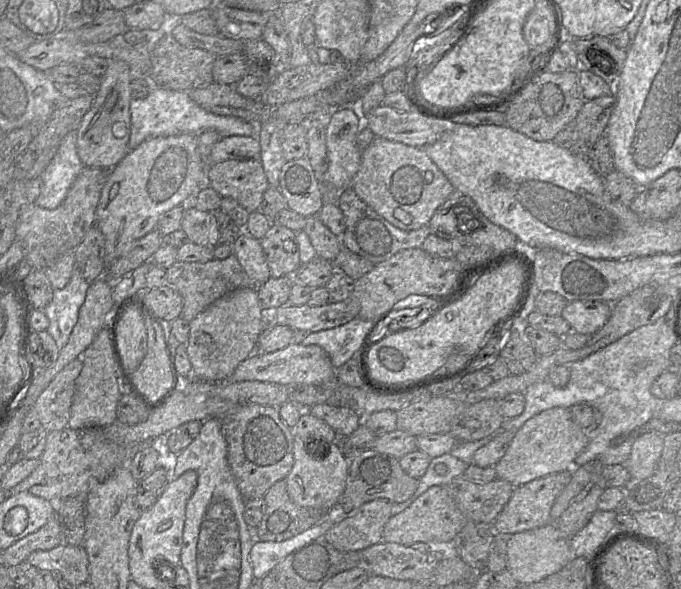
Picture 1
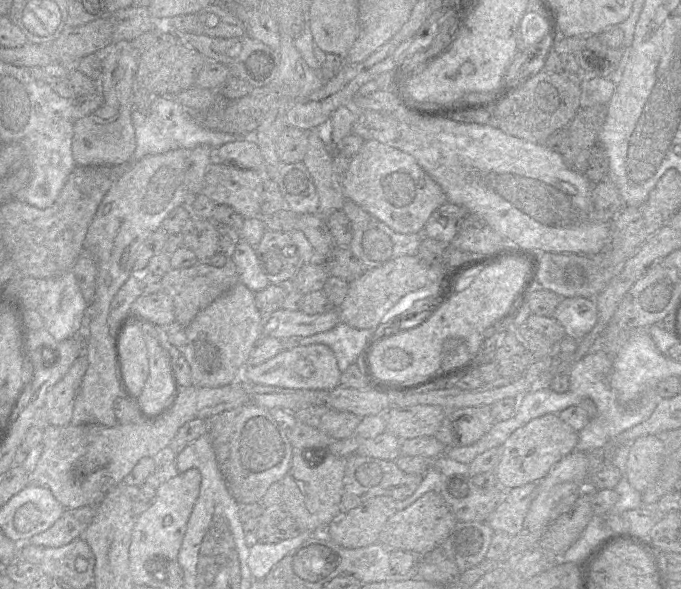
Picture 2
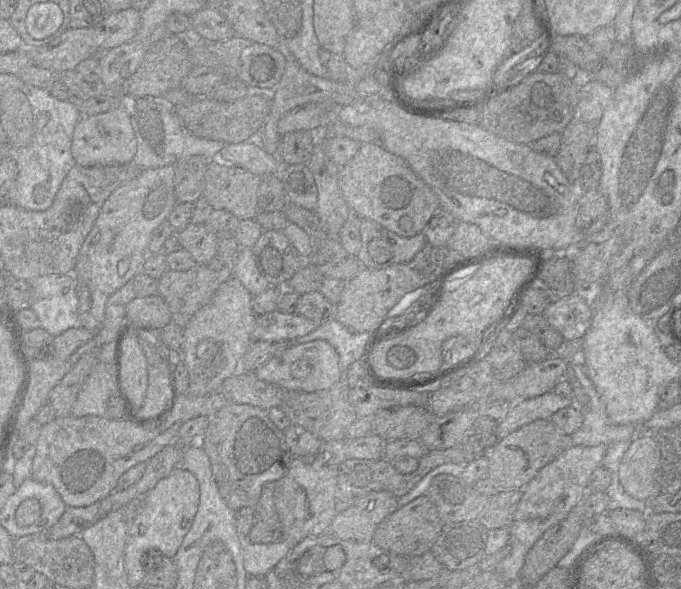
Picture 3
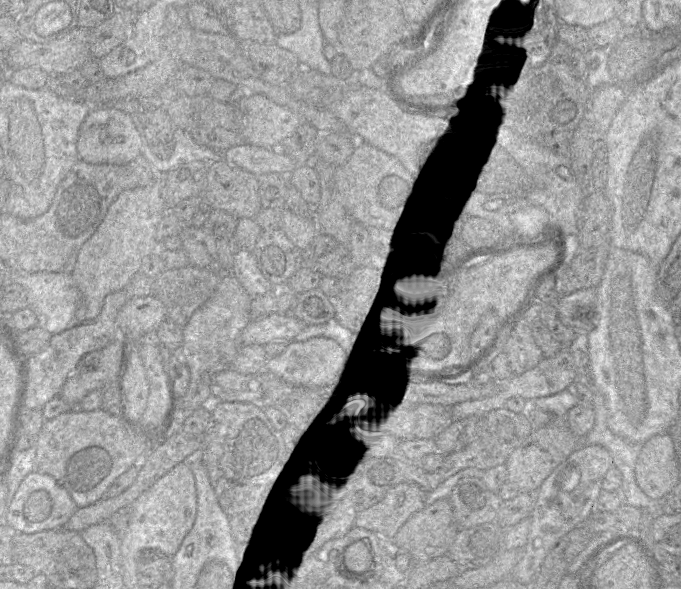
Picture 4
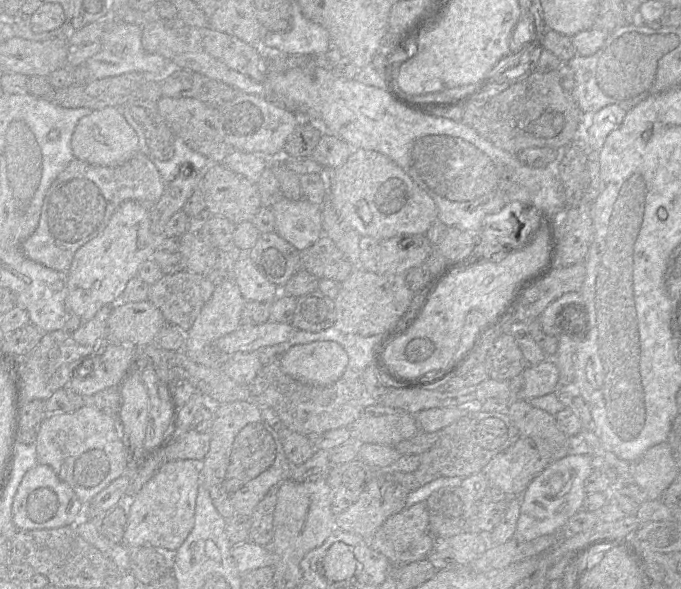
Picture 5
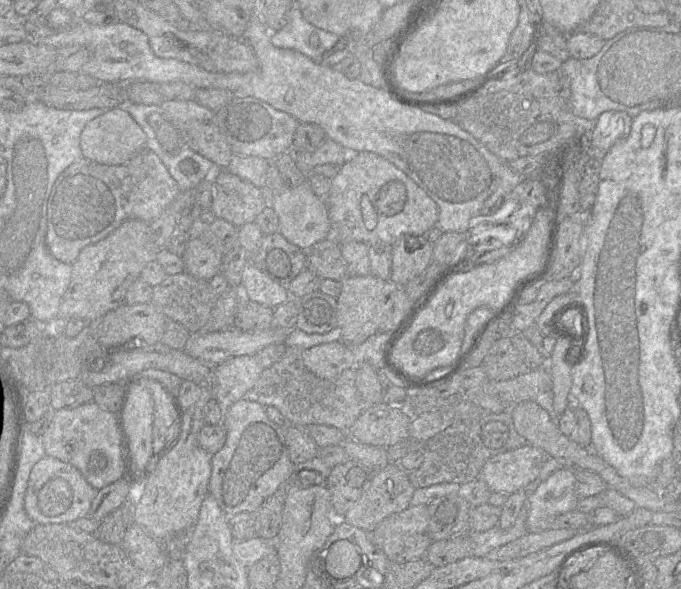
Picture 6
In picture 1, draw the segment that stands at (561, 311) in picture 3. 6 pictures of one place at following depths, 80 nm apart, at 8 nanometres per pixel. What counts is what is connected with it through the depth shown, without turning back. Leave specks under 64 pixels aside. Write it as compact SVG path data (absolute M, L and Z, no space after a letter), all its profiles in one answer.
M570 301L561 316L570 324L572 331L593 335L609 319L612 305L604 301Z

